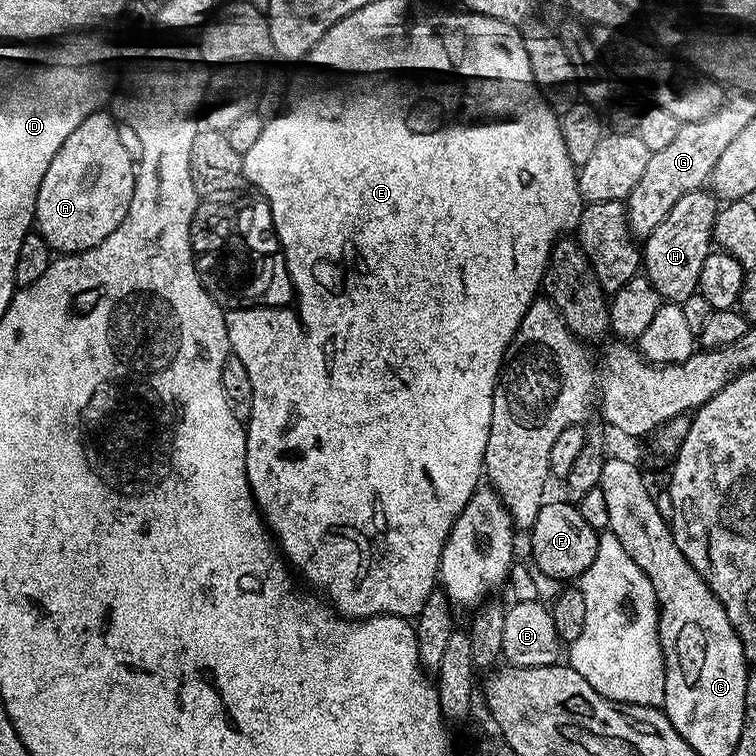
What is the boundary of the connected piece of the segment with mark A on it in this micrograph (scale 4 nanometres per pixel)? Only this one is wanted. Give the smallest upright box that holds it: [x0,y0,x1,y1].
[34,110,136,254]

